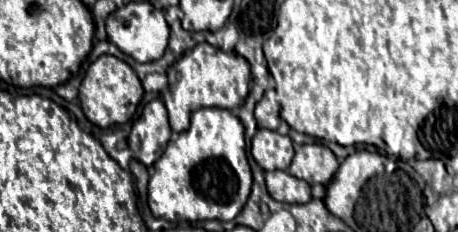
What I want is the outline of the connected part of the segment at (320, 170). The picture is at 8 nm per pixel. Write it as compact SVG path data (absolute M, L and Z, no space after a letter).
M303 144L295 152L295 158L289 166L289 174L307 184L323 184L327 186L337 172L339 162L335 154L323 144Z

